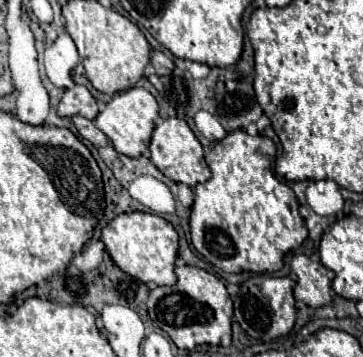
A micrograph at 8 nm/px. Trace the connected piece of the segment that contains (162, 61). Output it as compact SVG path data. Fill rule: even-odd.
M154 51L154 53L152 53L152 67L156 69L158 75L168 75L168 73L172 73L174 63L172 63L172 59L170 59L168 55L164 55L162 51Z

